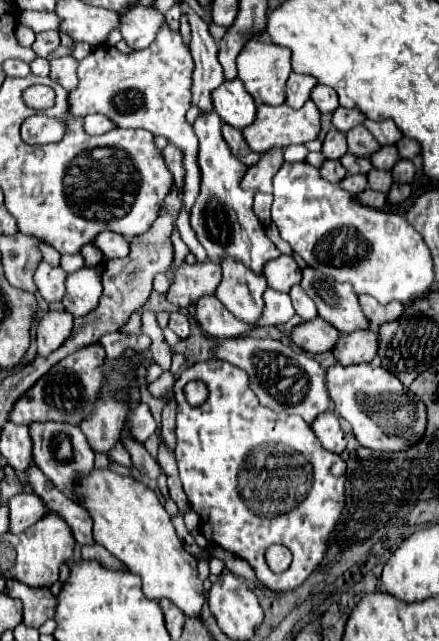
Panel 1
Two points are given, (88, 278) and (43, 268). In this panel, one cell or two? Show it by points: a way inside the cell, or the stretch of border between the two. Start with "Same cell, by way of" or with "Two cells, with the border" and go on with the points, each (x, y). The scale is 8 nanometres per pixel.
Two cells, with the border (61, 301), (62, 297), (65, 295), (66, 292), (65, 280), (67, 274)

